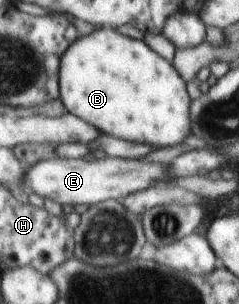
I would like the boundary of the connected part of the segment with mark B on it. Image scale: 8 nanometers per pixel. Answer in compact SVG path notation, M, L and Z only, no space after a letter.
M96 28L66 53L60 65L60 96L68 112L98 127L104 134L154 147L178 147L192 135L192 97L188 83L172 61L150 49L144 40L132 39L115 28Z

